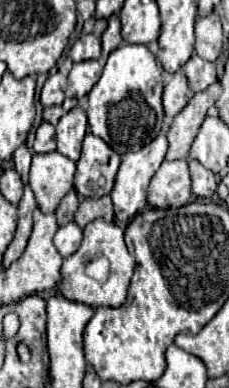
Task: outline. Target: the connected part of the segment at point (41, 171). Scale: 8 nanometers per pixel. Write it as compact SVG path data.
M58 151L32 157L30 187L42 213L56 211L62 197L74 187L74 173L76 163Z

